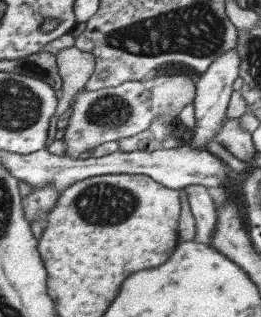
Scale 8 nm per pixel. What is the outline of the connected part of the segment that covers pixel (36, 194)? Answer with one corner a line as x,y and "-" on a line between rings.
52,184
42,185
41,188
30,187
29,194
21,198
22,215
26,222
44,223
57,204
59,192

